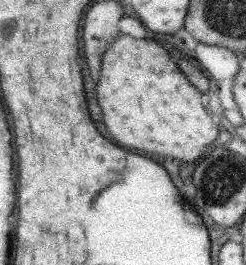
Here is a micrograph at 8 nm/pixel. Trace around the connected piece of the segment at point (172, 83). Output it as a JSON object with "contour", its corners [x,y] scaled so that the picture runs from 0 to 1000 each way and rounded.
{"contour":[[[508,125],[476,132],[419,208],[394,366],[443,502],[516,555],[793,608],[890,502],[866,442],[817,396],[817,351],[760,306],[634,140],[573,151]]]}

